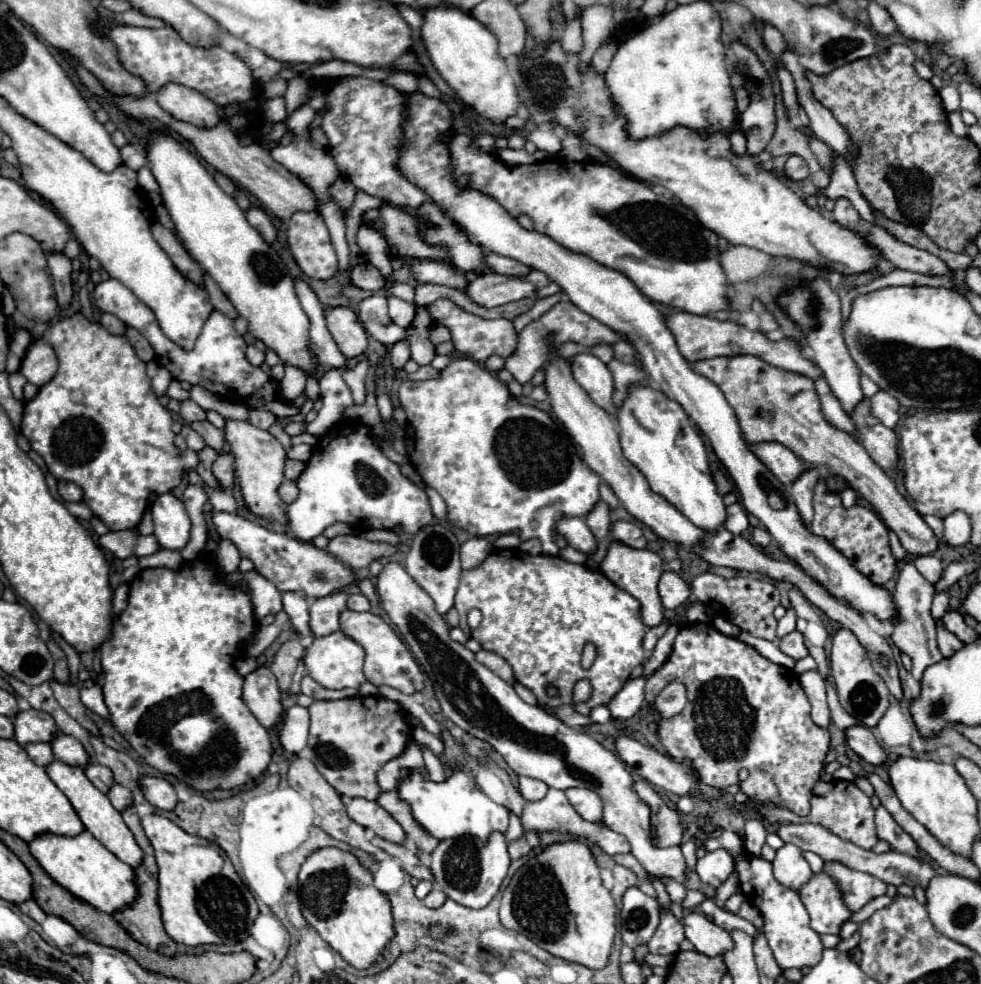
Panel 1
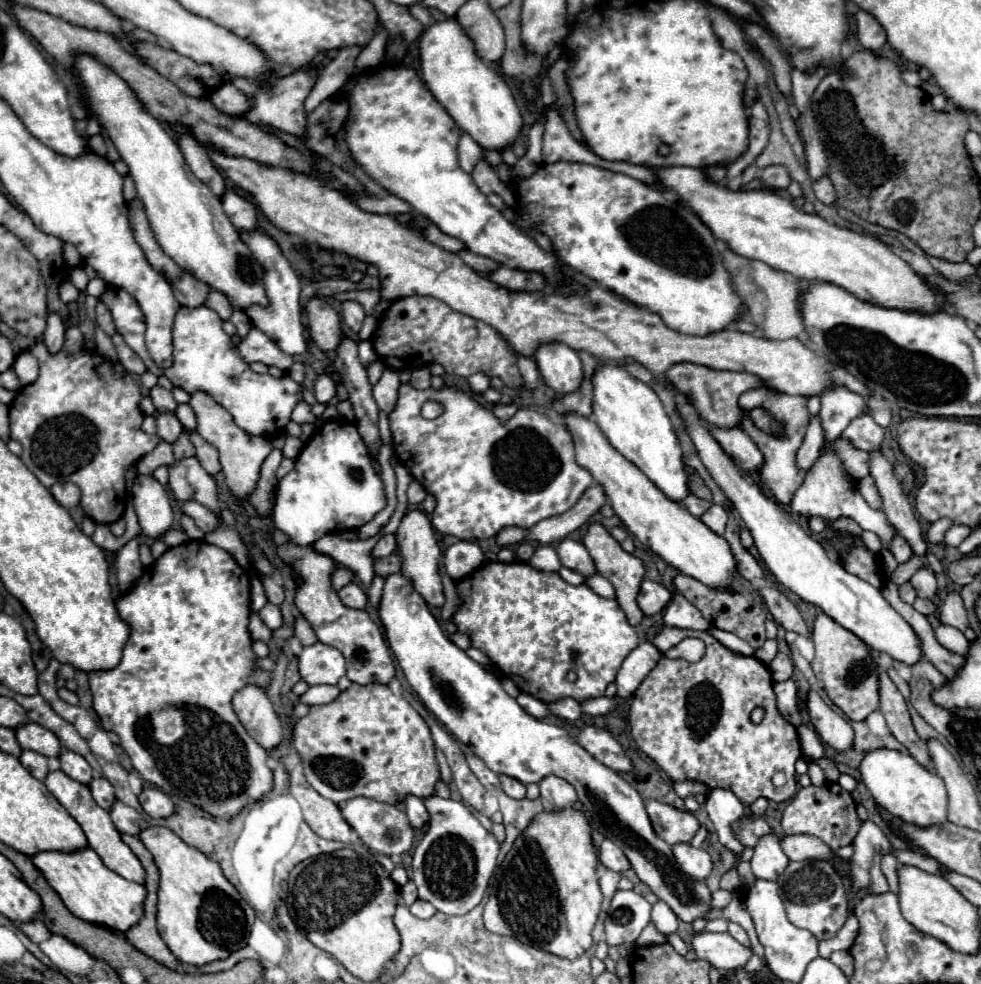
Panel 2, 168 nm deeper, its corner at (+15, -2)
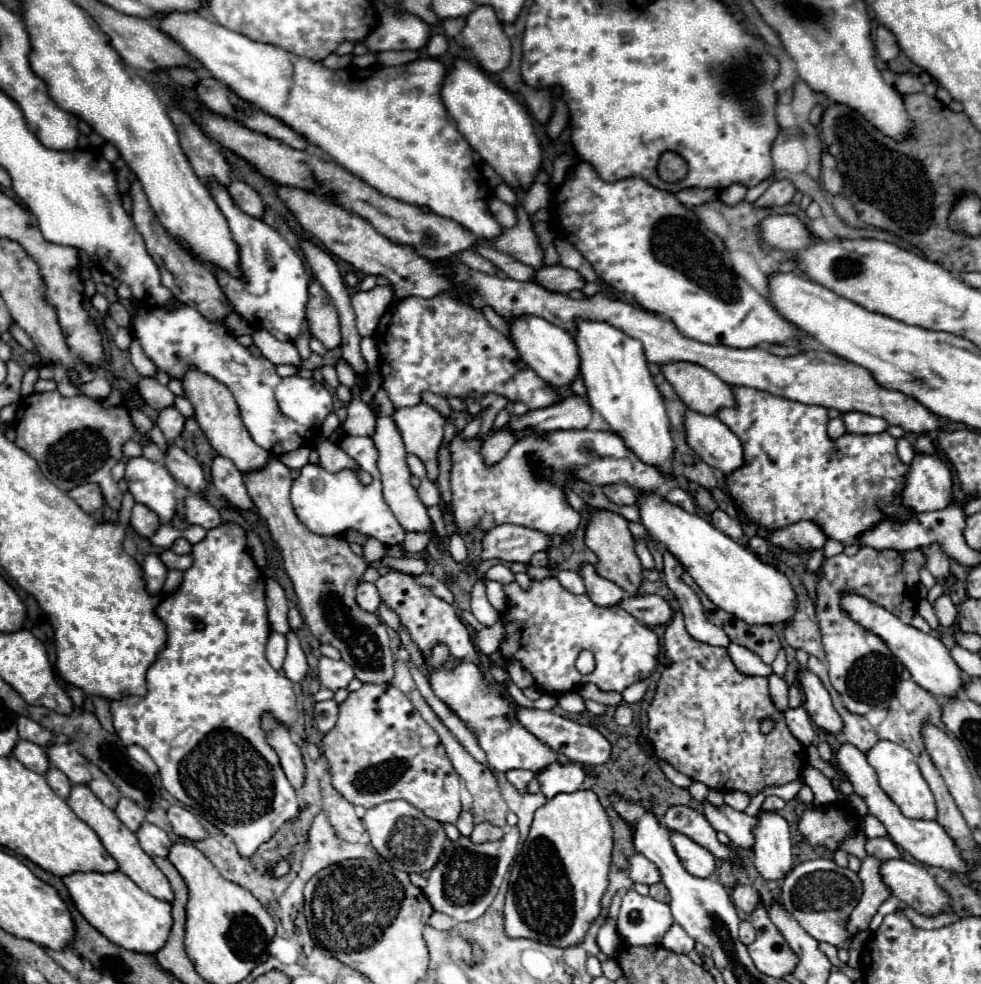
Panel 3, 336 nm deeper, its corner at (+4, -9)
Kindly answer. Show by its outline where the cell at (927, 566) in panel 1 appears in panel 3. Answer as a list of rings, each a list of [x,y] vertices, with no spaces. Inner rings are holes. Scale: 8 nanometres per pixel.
[[[941,595],[935,601],[935,613],[939,617],[941,627],[953,627],[955,621],[957,621],[957,607],[953,605],[953,601],[951,601],[949,595]]]

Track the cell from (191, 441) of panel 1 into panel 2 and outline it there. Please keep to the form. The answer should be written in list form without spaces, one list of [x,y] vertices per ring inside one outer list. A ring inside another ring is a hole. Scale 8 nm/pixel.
[[[156,414],[156,422],[158,422],[156,434],[168,444],[174,444],[180,438],[180,434],[184,432],[184,426],[180,424],[180,420],[174,414]]]

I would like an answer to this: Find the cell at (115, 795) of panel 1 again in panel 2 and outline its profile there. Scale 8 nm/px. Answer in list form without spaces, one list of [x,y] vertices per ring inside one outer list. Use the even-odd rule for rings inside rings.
[[[116,800],[116,802],[112,804],[110,816],[112,816],[114,826],[116,826],[120,832],[126,832],[126,834],[134,834],[134,836],[136,836],[136,834],[146,826],[146,824],[142,822],[142,816],[140,816],[134,808],[122,804],[120,800]]]

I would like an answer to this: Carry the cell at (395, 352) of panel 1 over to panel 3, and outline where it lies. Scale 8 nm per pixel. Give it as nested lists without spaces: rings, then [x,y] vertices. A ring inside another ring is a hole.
[[[429,405],[403,407],[395,411],[395,423],[401,431],[405,451],[417,455],[427,467],[429,481],[435,481],[437,471],[437,453],[443,443],[443,425],[445,419]]]

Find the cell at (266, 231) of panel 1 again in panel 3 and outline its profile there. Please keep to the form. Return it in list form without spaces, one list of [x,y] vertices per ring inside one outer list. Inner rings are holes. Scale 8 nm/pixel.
[[[231,181],[229,193],[231,193],[231,197],[235,199],[235,203],[237,203],[245,213],[249,213],[249,215],[253,215],[253,217],[259,217],[259,219],[263,217],[265,205],[263,205],[259,193],[257,193],[253,187],[249,187],[249,185],[243,183],[243,181]]]

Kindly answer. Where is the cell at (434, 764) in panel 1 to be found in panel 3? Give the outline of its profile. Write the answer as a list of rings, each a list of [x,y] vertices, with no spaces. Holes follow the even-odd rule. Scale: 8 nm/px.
[[[509,827],[505,835],[495,843],[475,845],[469,837],[461,837],[459,841],[449,841],[445,845],[443,857],[429,873],[427,887],[423,889],[433,909],[457,921],[475,921],[477,917],[481,917],[491,905],[493,897],[497,895],[503,875],[509,869],[509,863],[515,859],[517,843],[519,843],[517,827]]]

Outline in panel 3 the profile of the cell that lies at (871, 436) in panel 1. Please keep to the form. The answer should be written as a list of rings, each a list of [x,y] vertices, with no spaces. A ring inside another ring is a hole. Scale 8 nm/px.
[[[937,545],[923,547],[923,551],[927,555],[927,569],[931,571],[933,577],[937,577],[937,579],[951,579],[953,577],[951,569],[949,569],[949,559]]]

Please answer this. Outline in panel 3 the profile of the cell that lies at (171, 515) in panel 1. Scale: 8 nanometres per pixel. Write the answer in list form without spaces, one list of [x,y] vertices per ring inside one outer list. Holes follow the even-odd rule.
[[[143,455],[129,459],[125,465],[125,481],[137,503],[153,509],[161,523],[169,523],[175,515],[175,479],[161,463],[149,461]]]

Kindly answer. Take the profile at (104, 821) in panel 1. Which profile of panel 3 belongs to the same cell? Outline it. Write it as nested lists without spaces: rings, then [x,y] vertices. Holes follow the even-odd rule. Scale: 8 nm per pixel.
[[[73,785],[67,803],[69,803],[69,807],[73,809],[73,813],[75,813],[81,821],[85,821],[85,823],[99,835],[99,839],[101,839],[101,843],[105,845],[105,849],[109,851],[109,855],[119,863],[119,871],[121,871],[121,873],[125,873],[127,877],[131,877],[143,891],[151,893],[153,897],[157,897],[157,899],[161,899],[161,901],[167,901],[167,903],[173,901],[173,889],[171,889],[171,885],[169,885],[169,879],[161,873],[161,869],[153,863],[153,859],[141,849],[137,835],[135,835],[133,831],[129,831],[129,829],[119,821],[119,817],[115,815],[113,809],[107,809],[107,807],[93,795],[93,791],[91,791],[87,785]]]

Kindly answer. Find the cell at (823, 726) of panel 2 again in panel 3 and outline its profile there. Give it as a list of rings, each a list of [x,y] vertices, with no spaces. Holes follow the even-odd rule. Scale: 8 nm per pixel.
[[[801,667],[797,673],[797,681],[805,695],[803,709],[807,711],[809,719],[817,727],[821,727],[829,733],[839,733],[843,729],[843,721],[841,721],[839,713],[835,711],[831,697],[827,693],[827,689],[823,687],[823,683],[819,681],[819,677],[815,673],[811,673],[809,669]]]

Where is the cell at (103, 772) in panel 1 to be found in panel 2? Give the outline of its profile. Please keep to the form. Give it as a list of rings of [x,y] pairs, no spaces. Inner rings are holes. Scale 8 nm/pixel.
[[[92,778],[90,784],[88,784],[90,792],[92,792],[92,798],[96,800],[98,806],[102,806],[104,810],[108,810],[108,806],[112,806],[112,802],[116,800],[114,796],[114,790],[112,790],[112,784],[106,780],[106,778]]]

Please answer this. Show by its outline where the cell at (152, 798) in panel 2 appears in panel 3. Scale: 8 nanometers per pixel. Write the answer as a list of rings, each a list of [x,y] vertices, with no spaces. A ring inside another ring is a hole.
[[[173,805],[169,811],[167,811],[167,817],[169,817],[169,823],[175,831],[175,835],[179,837],[185,837],[189,841],[203,841],[207,839],[207,831],[203,829],[203,825],[197,821],[197,817],[187,811],[185,807],[177,807]]]

